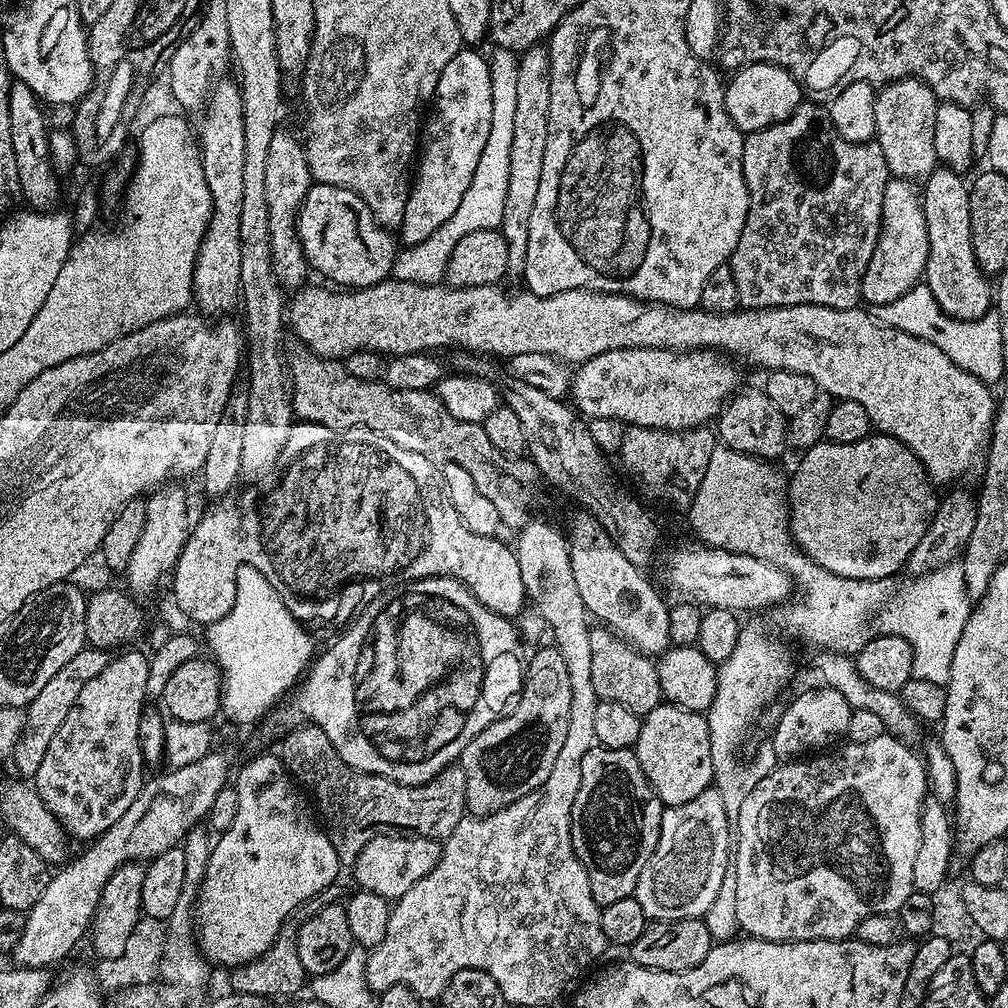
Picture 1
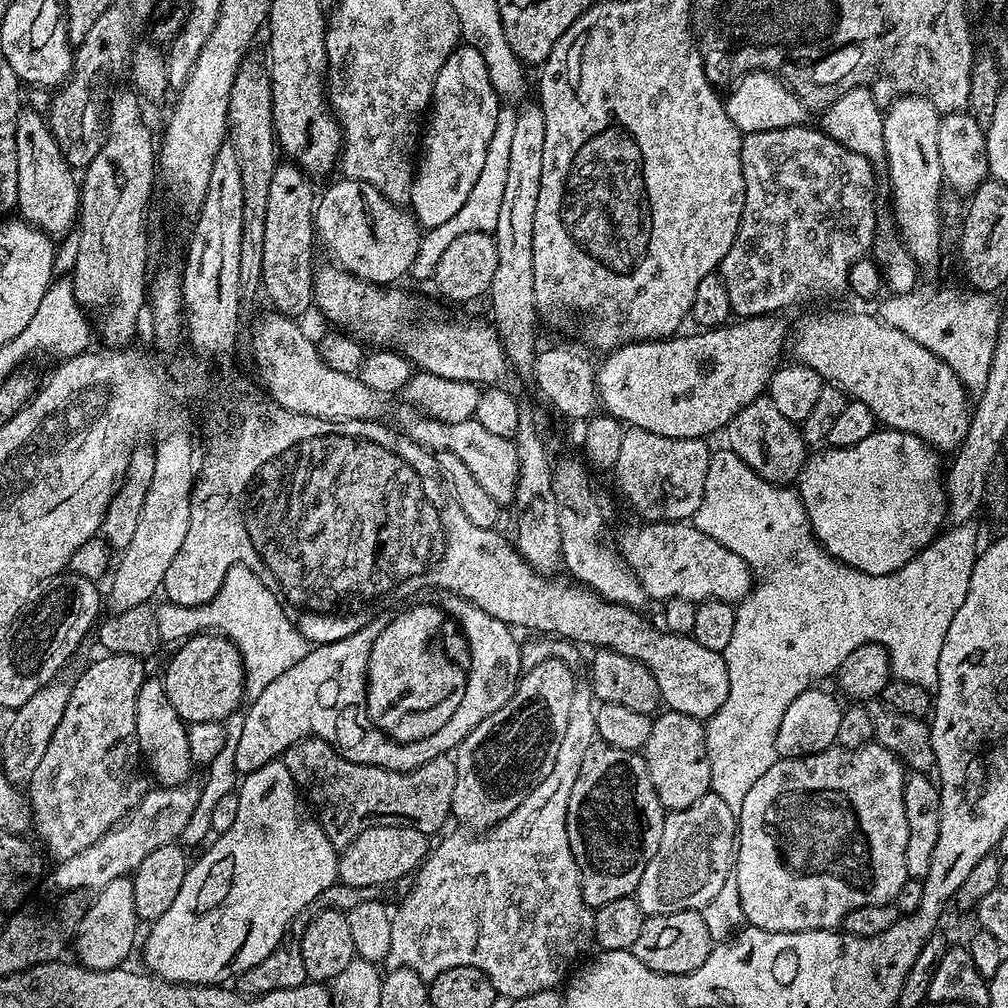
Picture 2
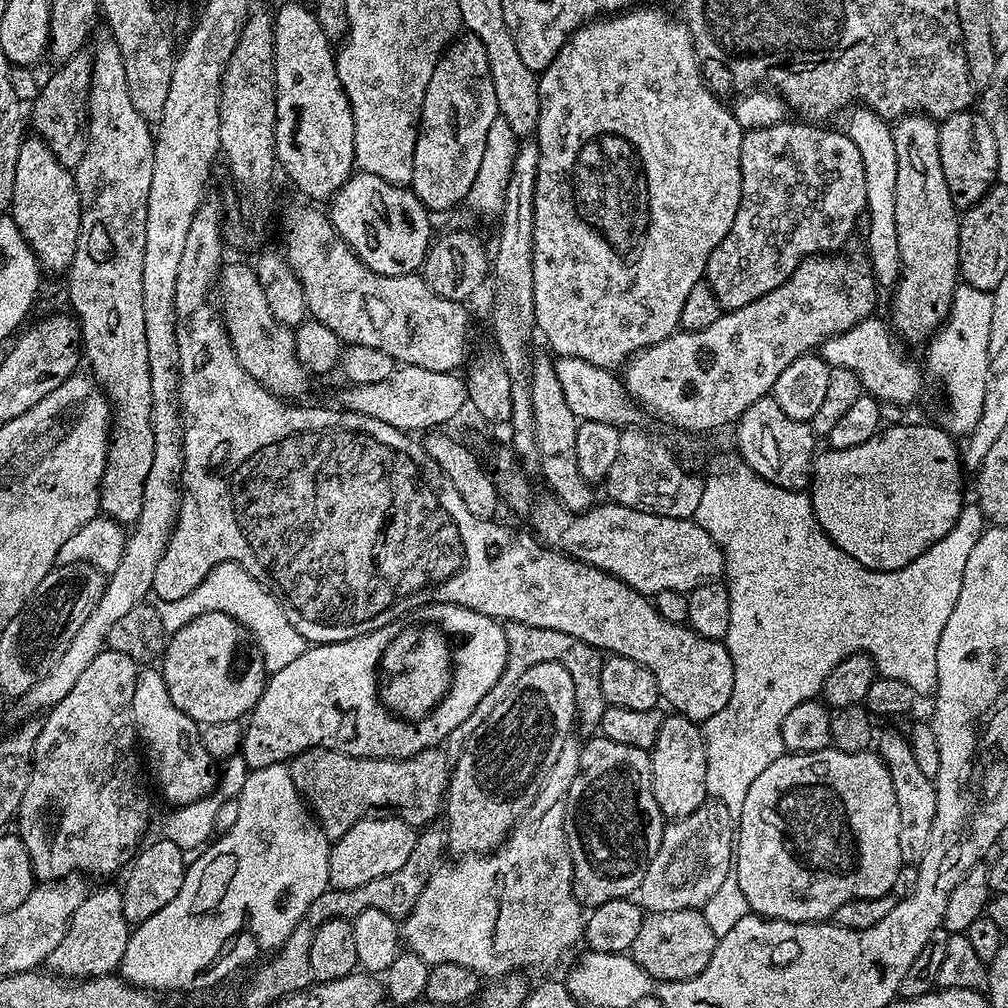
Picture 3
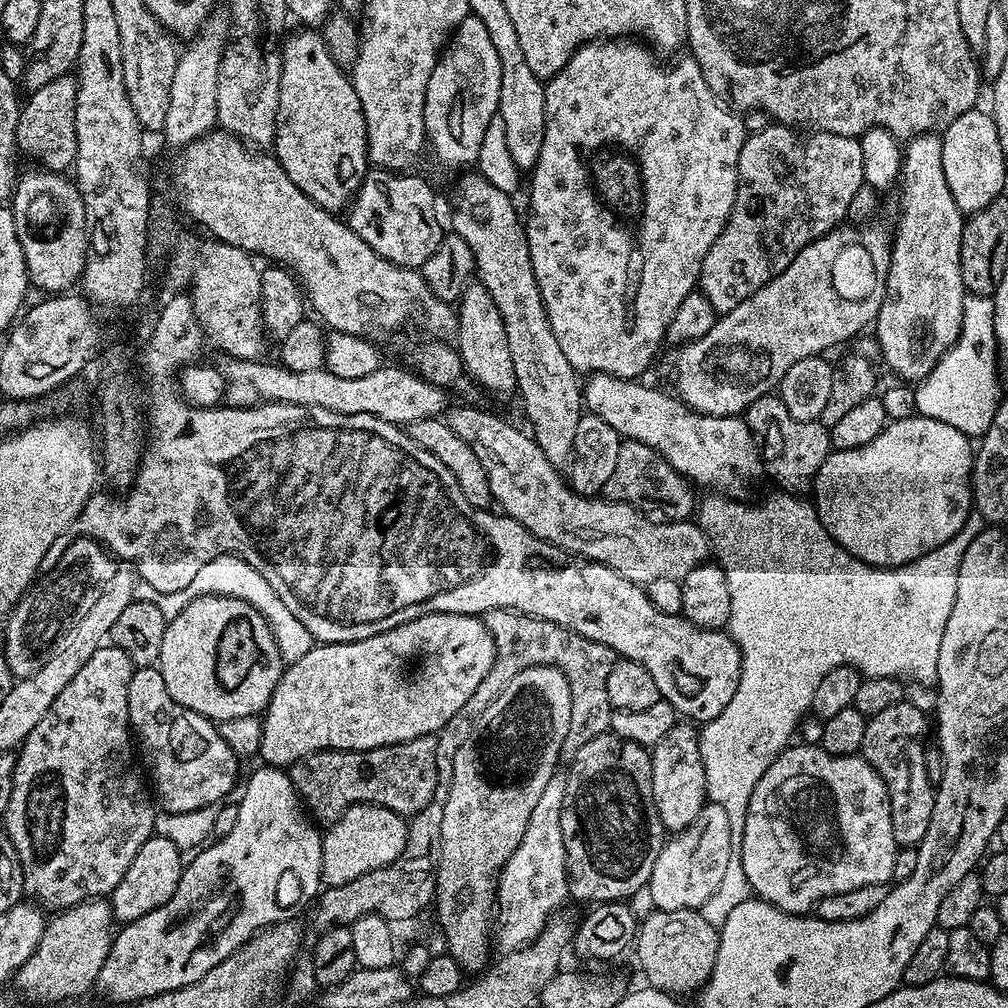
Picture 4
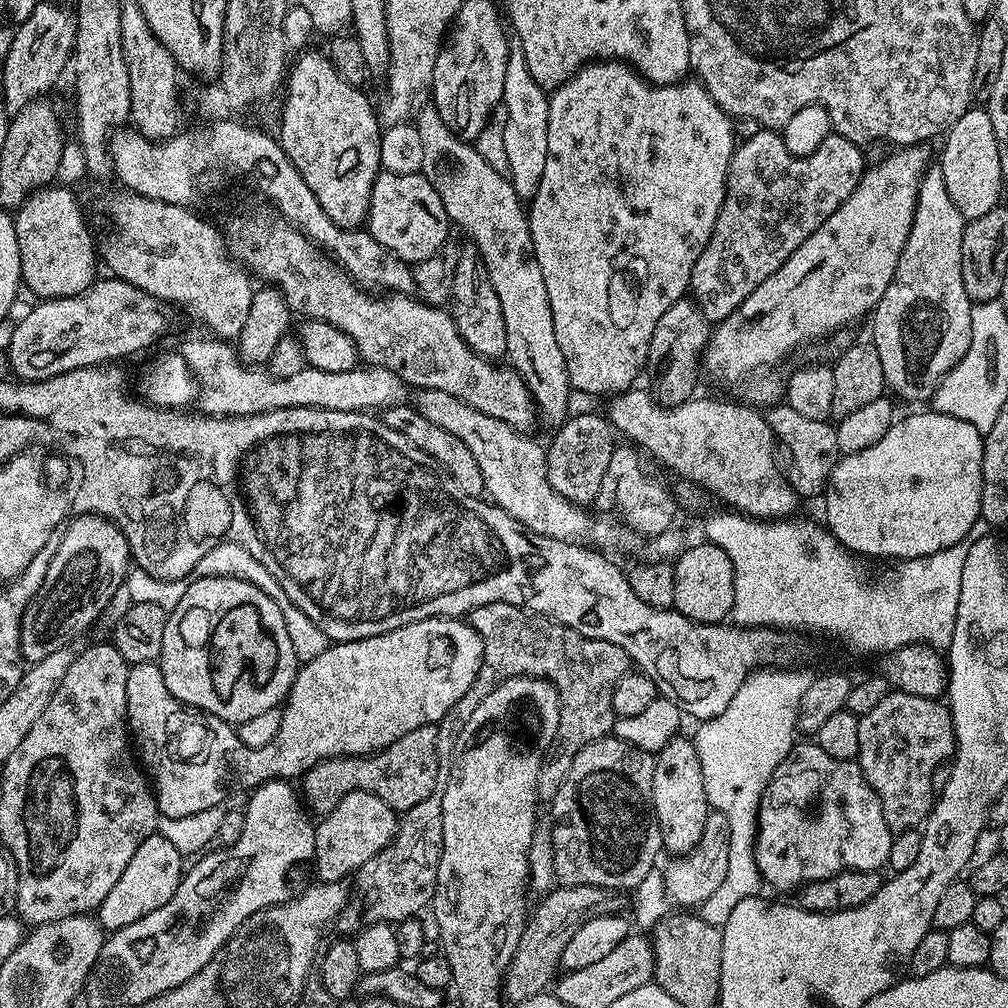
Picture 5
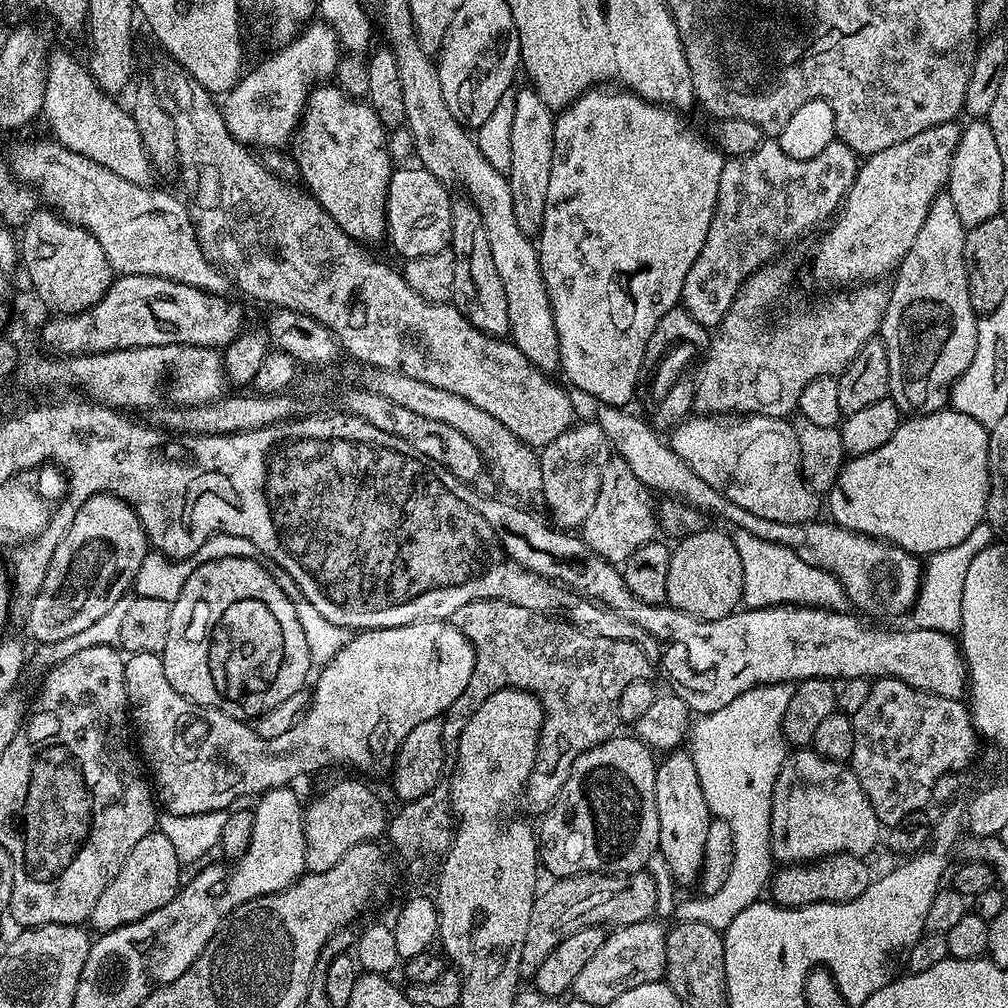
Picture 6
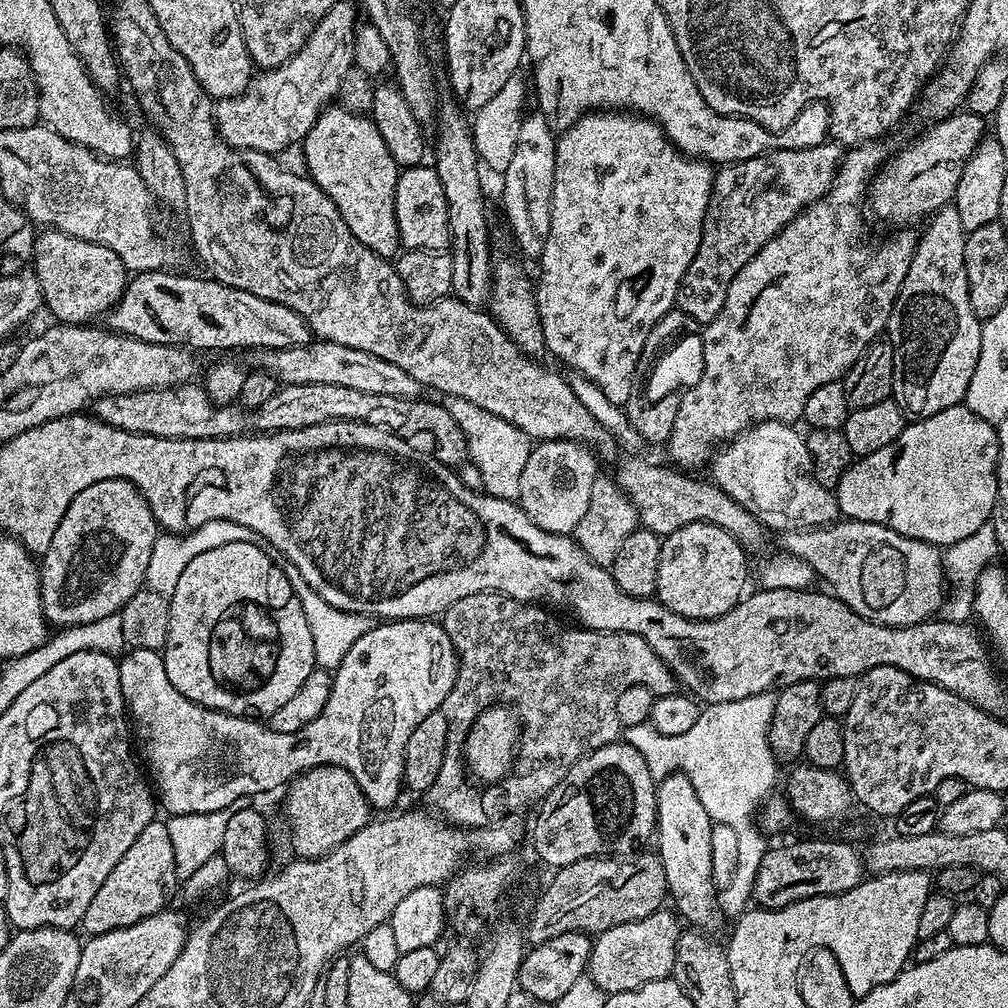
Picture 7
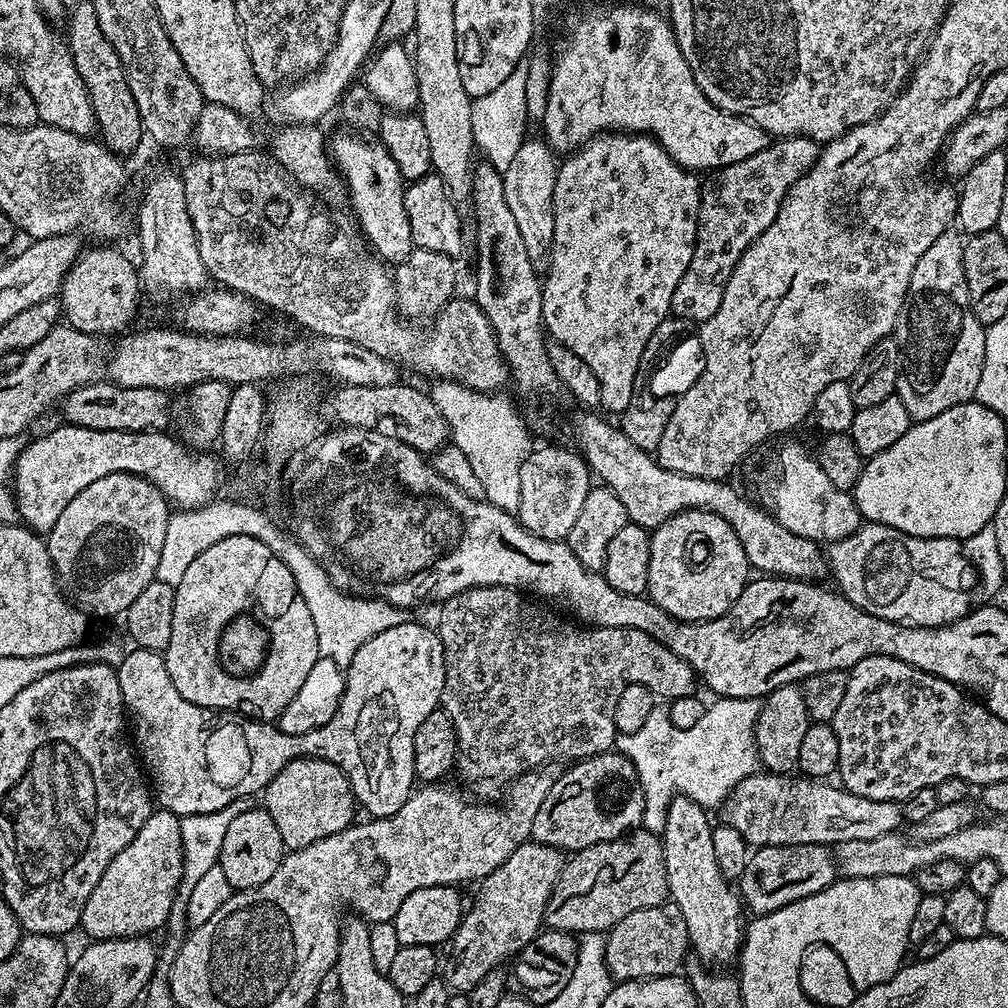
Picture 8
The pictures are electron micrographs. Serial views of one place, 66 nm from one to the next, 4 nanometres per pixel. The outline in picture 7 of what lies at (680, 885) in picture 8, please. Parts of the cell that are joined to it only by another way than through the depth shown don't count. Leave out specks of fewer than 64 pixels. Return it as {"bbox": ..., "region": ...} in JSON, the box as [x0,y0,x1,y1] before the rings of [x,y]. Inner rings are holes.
{"bbox":[654,772,722,934],"region":[[[673,772],[657,783],[654,848],[662,862],[662,870],[666,870],[668,896],[671,903],[672,900],[676,903],[675,911],[685,921],[688,919],[693,929],[709,934],[715,933],[715,928],[722,921],[718,889],[712,880],[710,838],[713,823],[690,778],[686,778],[681,772]]]}

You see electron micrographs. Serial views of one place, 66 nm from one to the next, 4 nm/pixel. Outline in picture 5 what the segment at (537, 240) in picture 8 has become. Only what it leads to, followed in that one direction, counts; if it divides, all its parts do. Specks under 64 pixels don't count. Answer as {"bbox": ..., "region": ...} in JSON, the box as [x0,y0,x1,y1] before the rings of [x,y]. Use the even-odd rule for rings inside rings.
{"bbox":[502,46,550,202],"region":[[[519,46],[513,47],[508,53],[506,82],[502,82],[502,94],[504,95],[502,106],[506,110],[506,131],[503,141],[506,145],[506,158],[510,158],[506,175],[512,181],[521,201],[528,202],[538,190],[538,182],[542,182],[542,170],[546,167],[546,130],[550,122],[550,110],[548,109],[549,93],[542,86],[538,86],[538,82],[534,82],[534,78],[530,75],[530,66],[526,66]]]}

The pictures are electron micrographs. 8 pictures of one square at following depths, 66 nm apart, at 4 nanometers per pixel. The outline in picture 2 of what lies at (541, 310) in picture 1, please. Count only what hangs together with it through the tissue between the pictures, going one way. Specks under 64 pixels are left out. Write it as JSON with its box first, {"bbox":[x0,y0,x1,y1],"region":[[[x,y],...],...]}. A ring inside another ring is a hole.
{"bbox":[795,312,970,454],"region":[[[828,312],[825,316],[806,317],[796,328],[795,359],[814,369],[824,381],[834,382],[851,399],[870,406],[884,428],[914,434],[944,454],[959,448],[966,438],[970,421],[970,393],[958,374],[954,374],[954,370],[950,370],[950,366],[946,366],[946,362],[939,360],[933,352],[926,350],[926,346],[914,342],[910,334],[902,334],[902,330],[885,324],[879,315]]]}

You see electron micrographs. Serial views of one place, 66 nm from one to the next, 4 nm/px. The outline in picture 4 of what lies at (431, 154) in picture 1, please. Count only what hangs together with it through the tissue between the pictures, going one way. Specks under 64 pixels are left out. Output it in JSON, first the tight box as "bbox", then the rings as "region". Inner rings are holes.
{"bbox":[424,15,502,168],"region":[[[474,15],[457,26],[440,57],[436,59],[430,82],[426,82],[424,131],[427,143],[440,164],[448,168],[475,165],[486,126],[497,119],[502,90],[502,62],[490,42],[490,30]]]}

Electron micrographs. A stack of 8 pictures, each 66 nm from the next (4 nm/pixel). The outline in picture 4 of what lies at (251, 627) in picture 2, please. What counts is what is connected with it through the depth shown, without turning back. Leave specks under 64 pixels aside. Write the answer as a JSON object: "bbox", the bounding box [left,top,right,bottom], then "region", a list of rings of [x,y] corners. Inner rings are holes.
{"bbox":[136,554,314,662],"region":[[[231,554],[215,556],[210,562],[206,562],[206,566],[202,566],[202,570],[198,570],[198,574],[194,574],[190,586],[177,592],[160,593],[158,590],[154,590],[154,586],[143,582],[137,583],[136,586],[136,599],[154,602],[166,618],[177,616],[189,602],[199,596],[233,596],[250,602],[250,606],[254,606],[268,619],[274,638],[278,642],[278,650],[285,662],[300,660],[314,647],[310,630],[306,630],[306,626],[302,626],[302,622],[298,622],[298,618],[294,618],[294,614],[290,614],[290,610],[286,610],[286,602],[282,602],[282,598],[278,598],[274,586],[270,586],[270,582],[266,582],[266,578],[257,576],[254,566],[250,566],[240,556]]]}

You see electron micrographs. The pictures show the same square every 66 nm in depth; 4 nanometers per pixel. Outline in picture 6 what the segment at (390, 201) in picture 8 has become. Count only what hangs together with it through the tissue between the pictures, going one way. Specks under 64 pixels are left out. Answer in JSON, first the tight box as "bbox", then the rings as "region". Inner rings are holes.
{"bbox":[290,82,394,242],"region":[[[324,82],[308,93],[300,122],[290,141],[290,149],[296,155],[294,168],[304,181],[303,187],[338,222],[338,226],[357,242],[385,239],[388,231],[386,218],[386,194],[394,171],[392,156],[388,153],[389,133],[378,118],[371,104],[355,96],[347,96],[335,83]]]}

